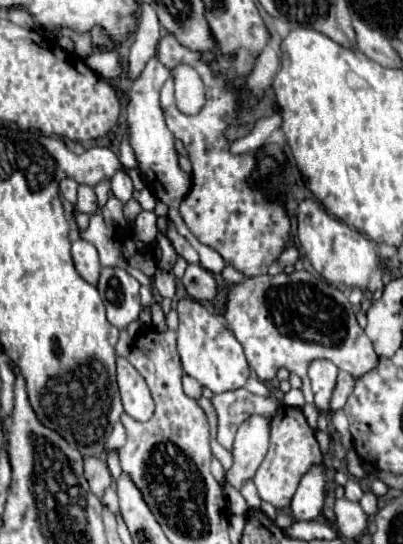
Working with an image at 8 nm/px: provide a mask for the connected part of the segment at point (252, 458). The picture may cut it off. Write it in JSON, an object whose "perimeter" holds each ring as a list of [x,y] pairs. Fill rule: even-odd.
{"perimeter":[[[250,416],[240,424],[234,440],[234,464],[226,472],[226,482],[240,490],[242,482],[252,478],[262,464],[268,452],[268,438],[270,438],[270,420],[266,416]]]}

